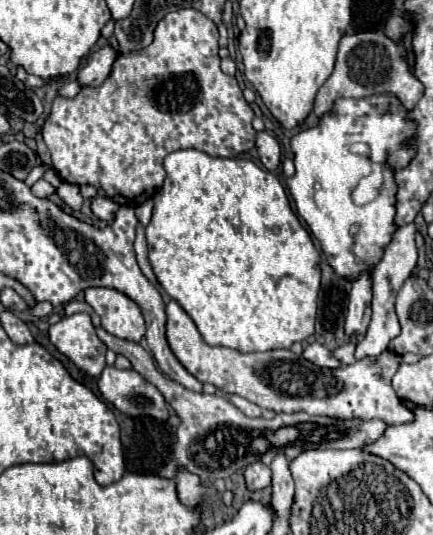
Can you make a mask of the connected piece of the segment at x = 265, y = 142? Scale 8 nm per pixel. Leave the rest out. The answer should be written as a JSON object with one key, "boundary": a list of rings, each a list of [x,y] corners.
{"boundary":[[[257,132],[257,152],[259,152],[259,160],[263,162],[263,166],[267,170],[271,170],[271,172],[277,170],[281,150],[273,136],[269,136],[267,132]]]}

